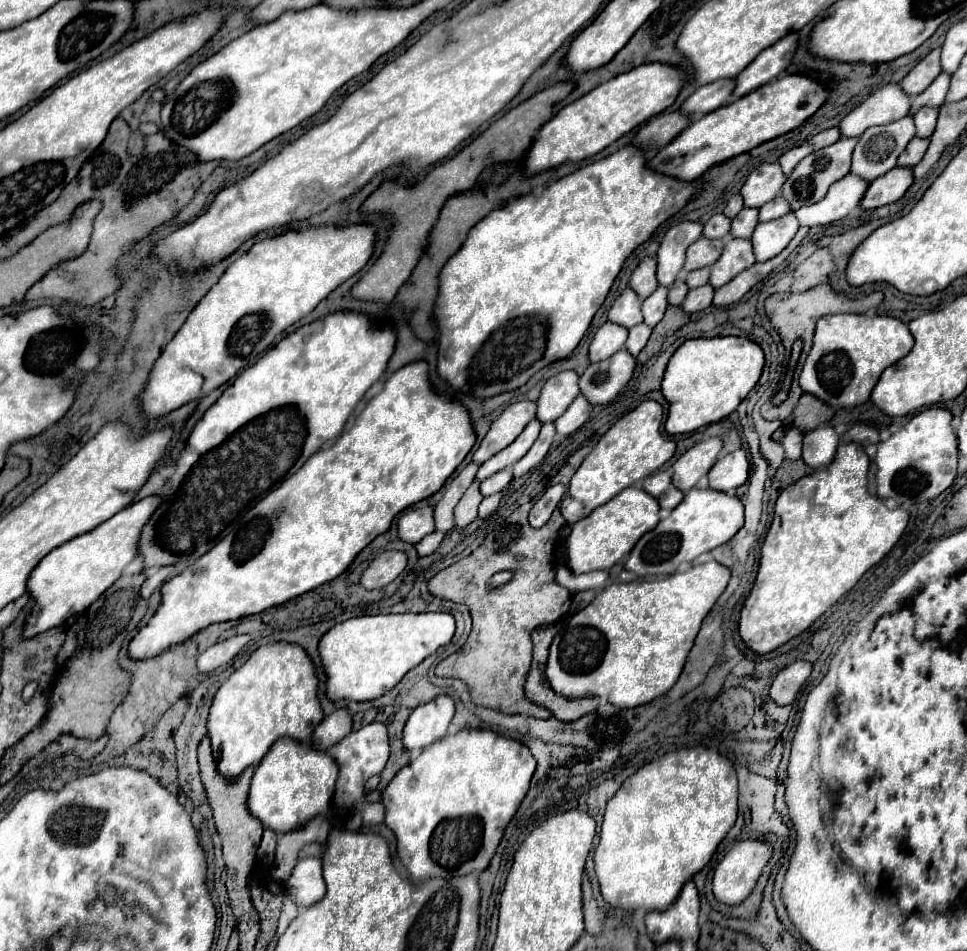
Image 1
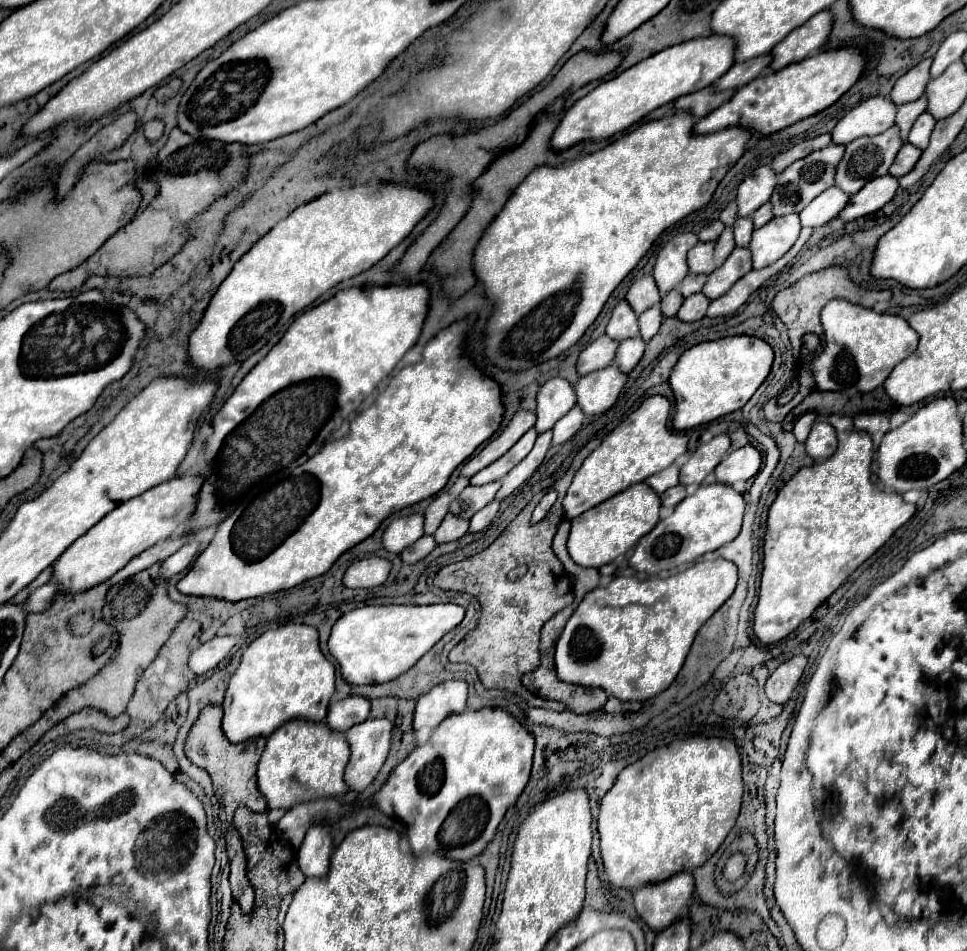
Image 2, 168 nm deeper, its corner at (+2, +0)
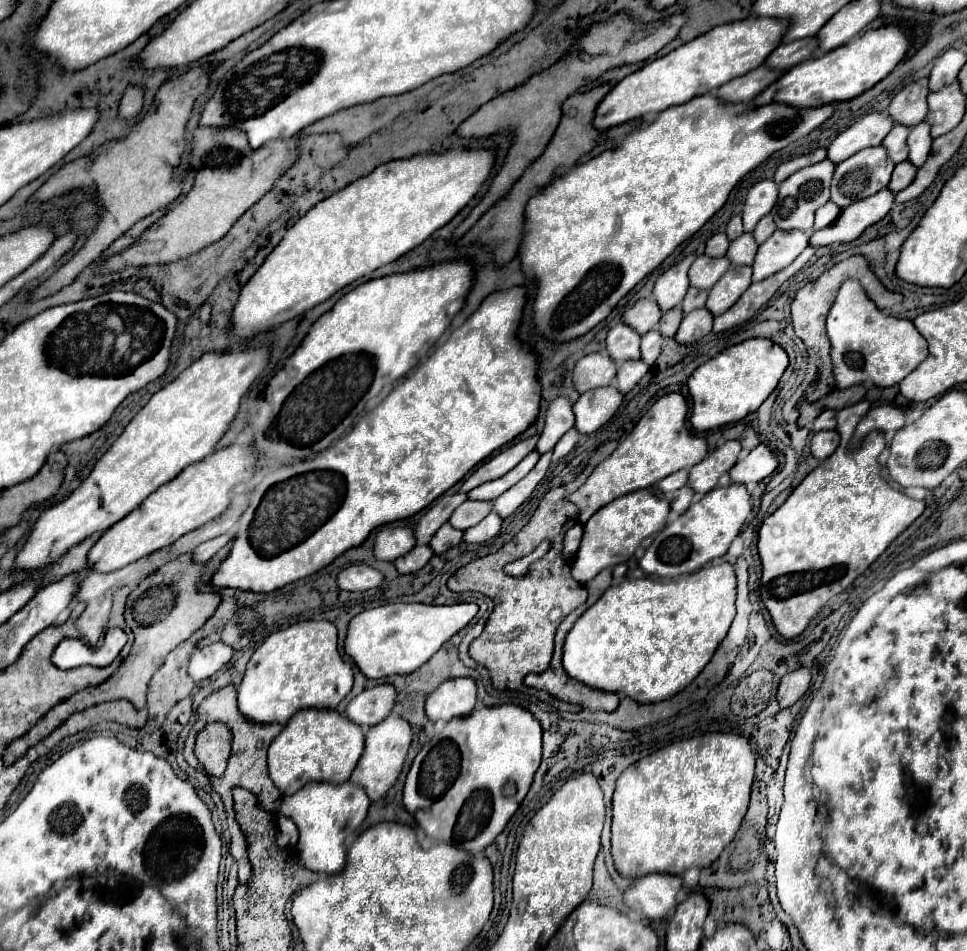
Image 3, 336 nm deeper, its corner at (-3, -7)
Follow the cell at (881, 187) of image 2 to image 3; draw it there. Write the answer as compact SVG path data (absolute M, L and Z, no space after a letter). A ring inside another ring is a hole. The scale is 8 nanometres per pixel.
M882 189L870 199L860 199L858 203L852 203L850 207L844 207L840 217L826 229L814 231L810 237L810 243L814 247L830 245L830 243L848 243L862 235L862 231L868 225L878 223L894 203L894 193L890 189Z

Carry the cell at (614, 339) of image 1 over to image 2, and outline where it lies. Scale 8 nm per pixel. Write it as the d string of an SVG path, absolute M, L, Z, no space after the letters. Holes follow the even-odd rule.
M599 336L595 342L591 342L579 354L577 374L585 376L585 374L591 374L595 370L607 368L615 360L615 352L617 352L617 342L609 340L607 336Z

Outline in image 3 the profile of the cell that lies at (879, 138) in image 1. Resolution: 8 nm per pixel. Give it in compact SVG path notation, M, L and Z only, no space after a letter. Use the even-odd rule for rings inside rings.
M886 147L862 149L850 159L836 165L832 177L832 201L838 207L848 207L854 201L874 195L888 187L894 163L886 155Z

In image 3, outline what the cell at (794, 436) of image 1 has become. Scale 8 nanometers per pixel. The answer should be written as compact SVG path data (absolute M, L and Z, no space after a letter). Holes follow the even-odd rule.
M822 411L818 417L816 417L816 421L812 423L812 433L818 433L818 431L822 431L822 429L834 429L836 427L836 421L834 421L834 415L836 415L836 411Z

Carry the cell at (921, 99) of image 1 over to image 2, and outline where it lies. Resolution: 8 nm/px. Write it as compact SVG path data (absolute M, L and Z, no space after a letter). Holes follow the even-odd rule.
M925 96L915 100L915 102L909 102L909 104L903 104L903 106L897 106L897 118L895 118L895 126L899 128L899 136L901 140L905 142L907 140L907 134L913 126L913 122L917 120L917 116L925 112Z

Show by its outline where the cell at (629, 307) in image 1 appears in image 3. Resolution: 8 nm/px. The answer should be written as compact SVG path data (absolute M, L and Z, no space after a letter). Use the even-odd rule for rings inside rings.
M618 323L616 327L610 329L606 343L608 343L608 353L614 361L626 361L626 359L638 359L640 357L640 335L630 329L626 323Z

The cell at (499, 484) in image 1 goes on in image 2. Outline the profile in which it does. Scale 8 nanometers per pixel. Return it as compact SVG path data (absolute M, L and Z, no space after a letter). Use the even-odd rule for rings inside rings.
M491 482L491 484L485 484L485 486L467 486L461 492L461 496L457 496L453 500L453 504L449 506L449 512L469 520L475 512L485 508L495 498L499 486L501 486L501 482Z

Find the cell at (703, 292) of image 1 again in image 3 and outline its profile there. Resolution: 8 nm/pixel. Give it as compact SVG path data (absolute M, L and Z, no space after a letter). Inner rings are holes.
M704 307L690 311L688 315L684 315L680 329L676 333L676 339L680 343L692 343L692 341L708 335L712 331L712 319L714 317Z

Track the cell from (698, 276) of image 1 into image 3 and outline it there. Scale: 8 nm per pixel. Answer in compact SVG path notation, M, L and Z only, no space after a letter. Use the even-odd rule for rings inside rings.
M690 287L688 293L686 293L686 297L684 297L684 301L682 301L682 311L684 311L684 313L690 313L692 309L704 307L704 305L706 305L706 299L708 299L708 291Z

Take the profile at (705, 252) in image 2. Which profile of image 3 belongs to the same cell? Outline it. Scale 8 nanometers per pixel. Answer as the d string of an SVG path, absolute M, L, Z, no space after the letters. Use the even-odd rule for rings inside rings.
M700 255L694 259L694 263L690 267L690 273L688 273L690 285L694 285L696 289L710 289L730 267L732 267L732 263L724 255L718 259Z

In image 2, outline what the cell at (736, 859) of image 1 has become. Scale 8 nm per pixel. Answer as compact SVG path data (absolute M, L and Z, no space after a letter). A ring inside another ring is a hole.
M737 852L737 854L733 854L733 856L727 860L723 874L725 874L727 880L733 882L733 880L737 880L737 878L743 874L743 870L745 870L745 856Z

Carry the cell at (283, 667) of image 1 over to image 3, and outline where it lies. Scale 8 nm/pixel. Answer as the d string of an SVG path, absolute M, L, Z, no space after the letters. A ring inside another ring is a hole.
M304 621L272 633L254 651L238 687L238 709L252 723L286 725L302 709L336 709L352 683L352 667L338 653L336 627L328 621Z

